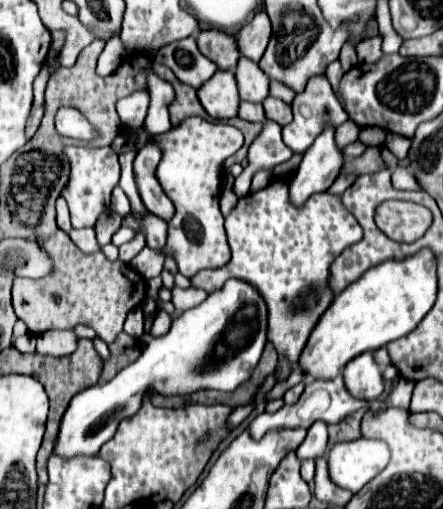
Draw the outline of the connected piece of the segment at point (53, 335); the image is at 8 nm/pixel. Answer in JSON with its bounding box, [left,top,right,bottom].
[36,330,78,356]

